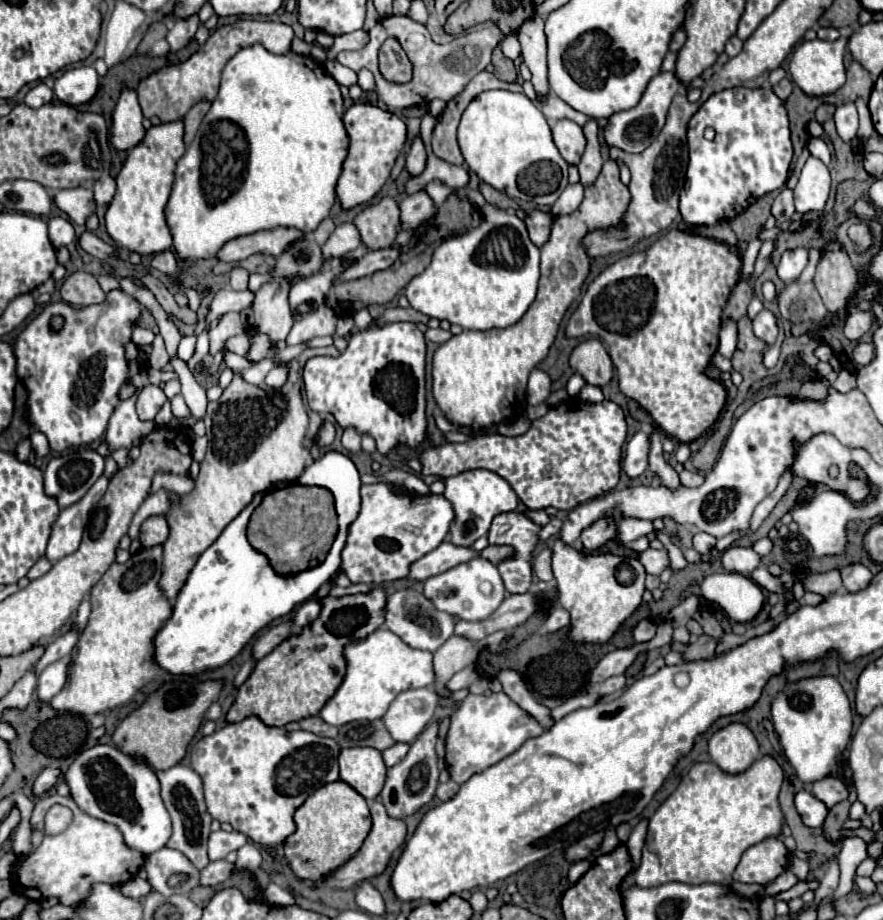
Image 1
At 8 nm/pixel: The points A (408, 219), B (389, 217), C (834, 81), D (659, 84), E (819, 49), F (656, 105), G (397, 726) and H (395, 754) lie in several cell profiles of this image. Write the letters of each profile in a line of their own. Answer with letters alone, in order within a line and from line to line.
A
B
C E
D F
G
H

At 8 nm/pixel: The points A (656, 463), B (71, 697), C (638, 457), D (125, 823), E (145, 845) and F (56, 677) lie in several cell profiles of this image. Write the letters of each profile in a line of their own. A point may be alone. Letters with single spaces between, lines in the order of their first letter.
A
B
C
D E
F

